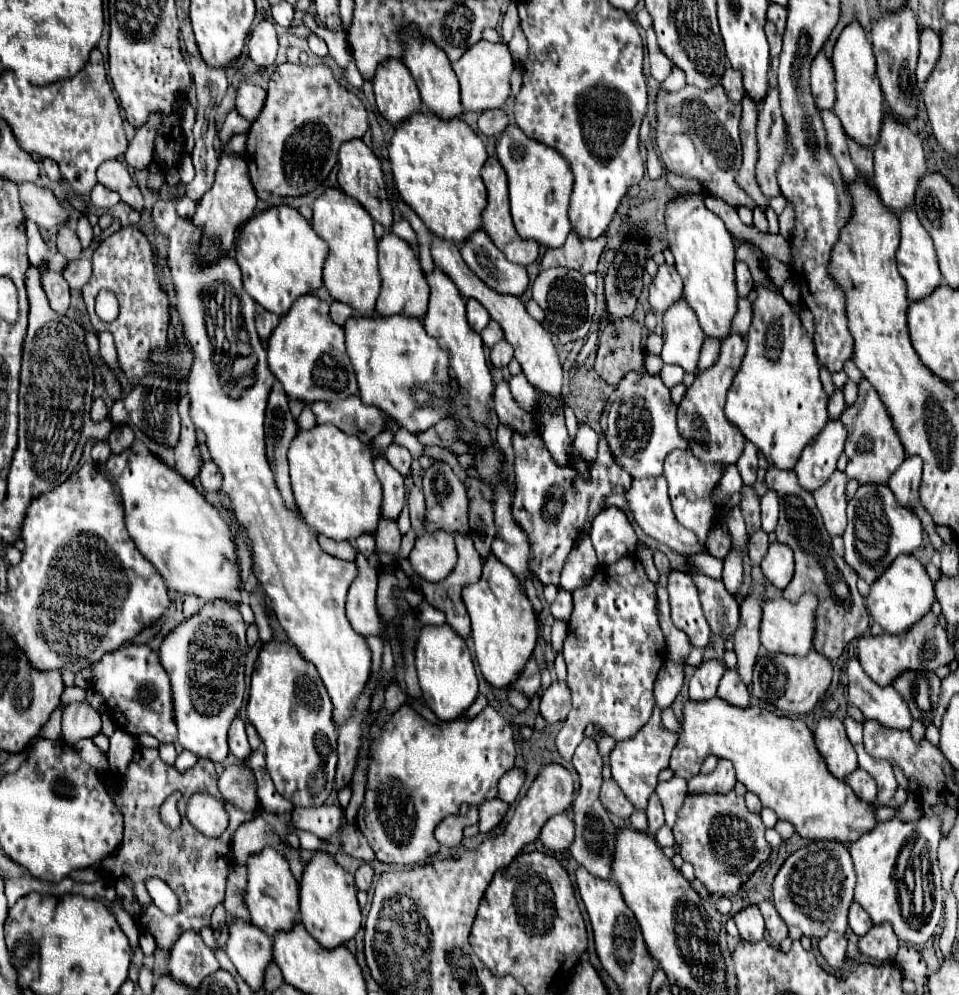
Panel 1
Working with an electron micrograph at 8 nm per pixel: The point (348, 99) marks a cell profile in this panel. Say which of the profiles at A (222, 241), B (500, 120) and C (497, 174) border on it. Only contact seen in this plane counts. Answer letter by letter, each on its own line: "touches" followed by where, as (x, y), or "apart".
A: touches (249, 176)
B: apart
C: apart

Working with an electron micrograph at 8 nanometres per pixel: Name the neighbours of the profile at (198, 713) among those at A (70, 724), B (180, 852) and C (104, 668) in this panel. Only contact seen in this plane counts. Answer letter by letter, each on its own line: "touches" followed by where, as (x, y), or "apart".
A: apart
B: touches (207, 759)
C: touches (171, 694)

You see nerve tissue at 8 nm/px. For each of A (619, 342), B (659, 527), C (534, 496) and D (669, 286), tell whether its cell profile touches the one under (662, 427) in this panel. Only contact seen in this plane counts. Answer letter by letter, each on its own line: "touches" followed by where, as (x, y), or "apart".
A: touches (629, 372)
B: touches (647, 476)
C: touches (614, 456)
D: apart

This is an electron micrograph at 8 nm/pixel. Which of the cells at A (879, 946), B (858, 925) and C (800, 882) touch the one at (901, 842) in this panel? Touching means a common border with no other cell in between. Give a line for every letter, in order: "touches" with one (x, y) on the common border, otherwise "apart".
A: touches (891, 927)
B: touches (864, 910)
C: touches (853, 871)

